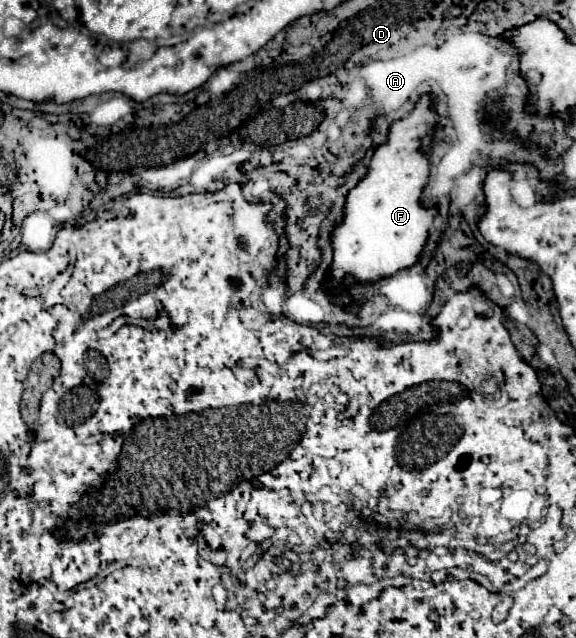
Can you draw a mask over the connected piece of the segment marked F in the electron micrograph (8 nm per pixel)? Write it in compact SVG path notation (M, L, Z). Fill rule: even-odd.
M424 95L412 113L390 125L388 143L376 147L370 173L348 193L344 219L332 233L334 281L324 283L324 289L342 289L346 273L350 273L358 283L372 283L418 261L428 239L428 229L438 215L436 209L422 209L420 205L422 189L428 183L426 153L434 135L432 125L436 121L438 115L432 107L432 97Z

